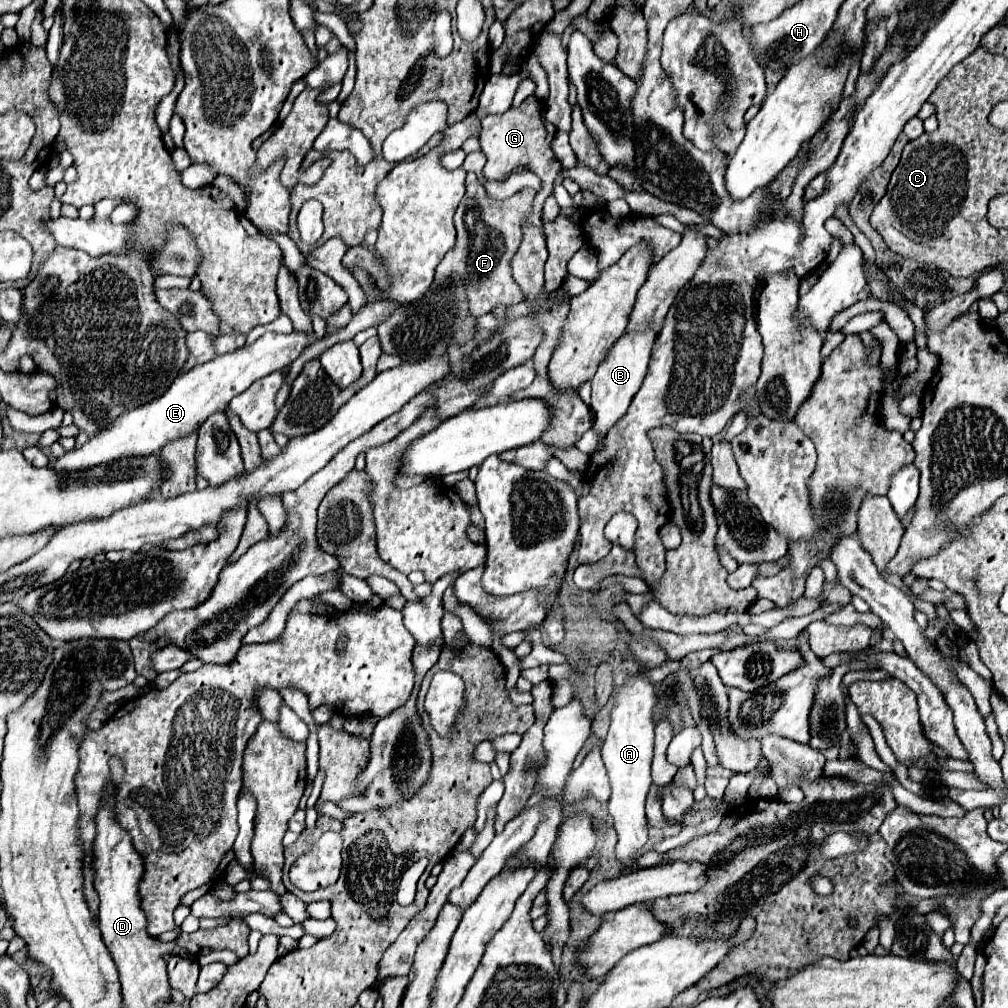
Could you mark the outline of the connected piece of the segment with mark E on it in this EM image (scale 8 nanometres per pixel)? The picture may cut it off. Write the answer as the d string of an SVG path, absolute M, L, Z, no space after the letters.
M296 330L290 334L266 332L250 346L242 346L230 354L216 356L214 360L206 364L198 364L188 372L180 372L178 378L174 378L174 382L162 396L158 396L154 402L148 402L144 406L138 406L118 416L112 422L112 426L108 426L106 430L100 430L86 444L82 444L80 448L68 450L64 456L56 458L52 468L58 474L64 474L64 472L72 474L80 470L90 470L94 466L118 462L122 458L158 454L162 446L166 446L168 442L186 438L188 434L198 430L200 424L206 422L206 418L210 418L210 414L224 412L228 402L234 396L246 392L258 378L264 378L276 370L286 368L312 342L316 342L314 334L298 334Z

